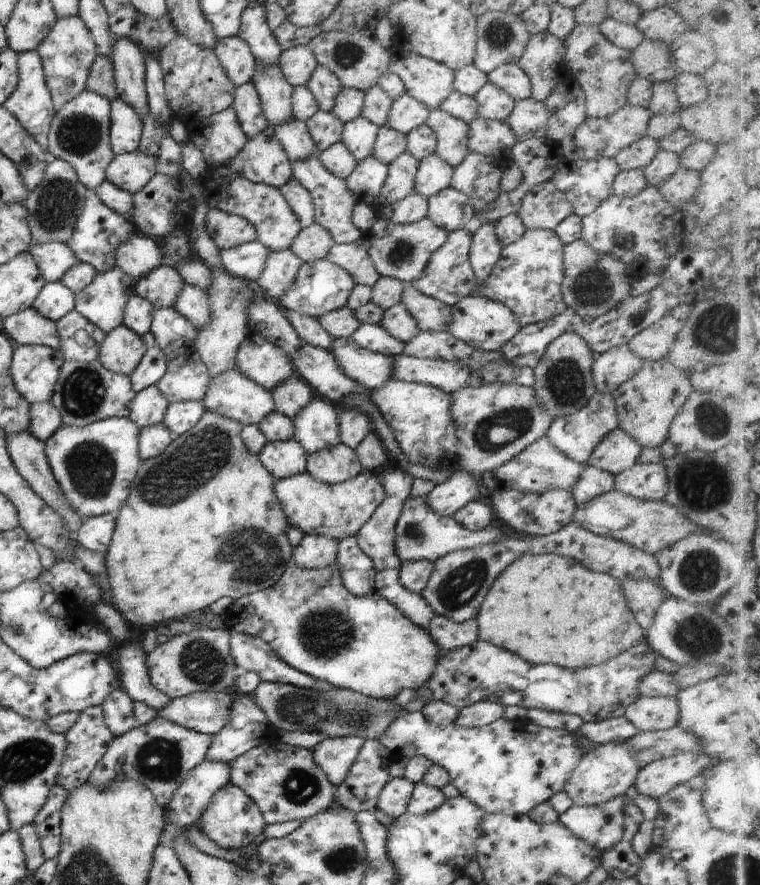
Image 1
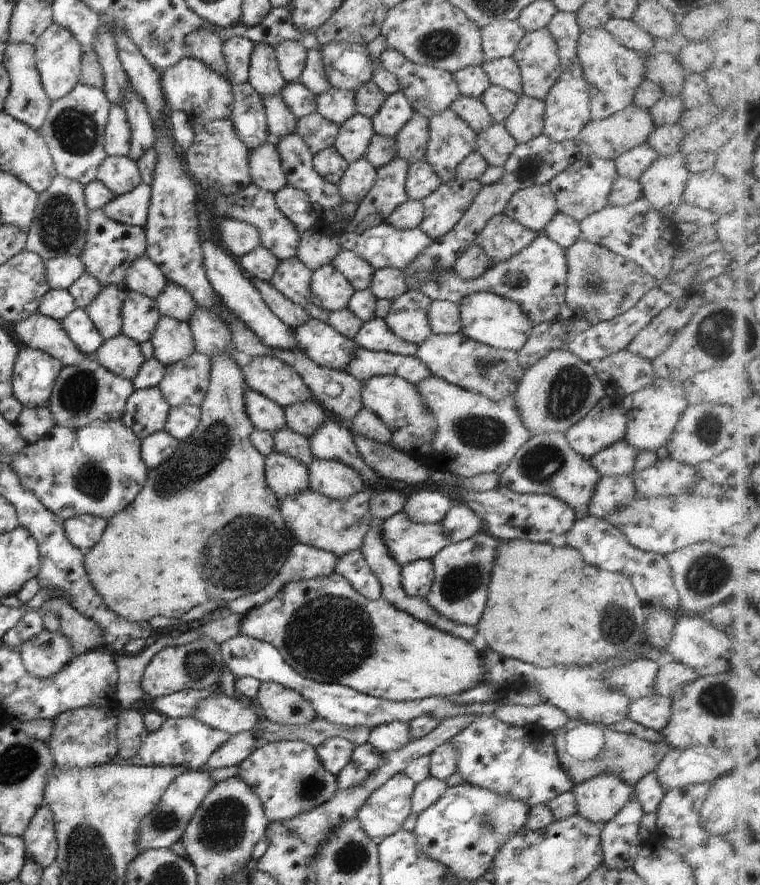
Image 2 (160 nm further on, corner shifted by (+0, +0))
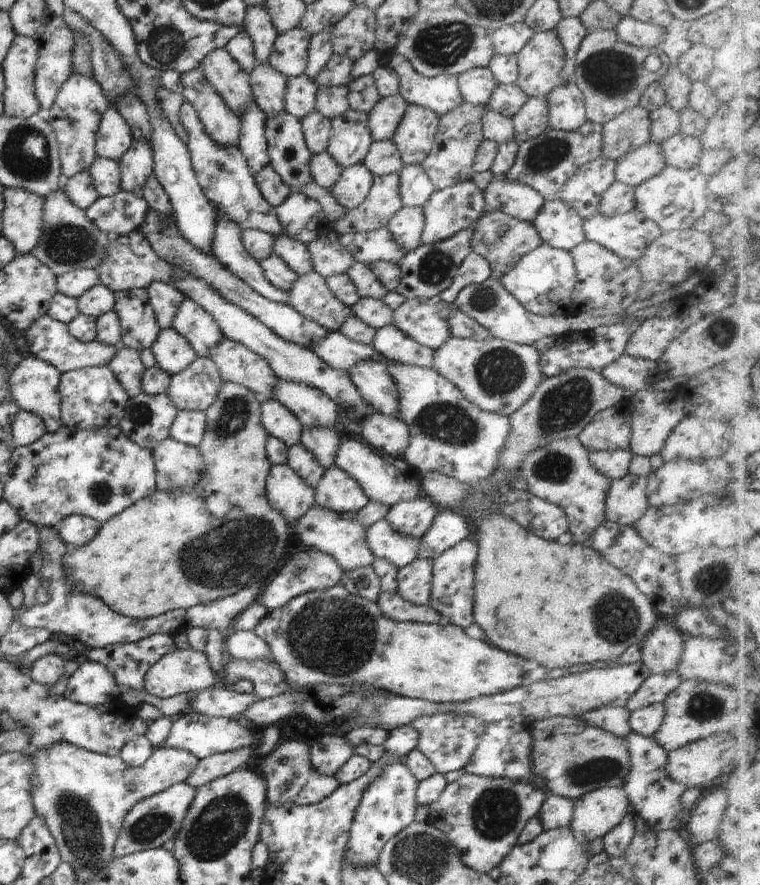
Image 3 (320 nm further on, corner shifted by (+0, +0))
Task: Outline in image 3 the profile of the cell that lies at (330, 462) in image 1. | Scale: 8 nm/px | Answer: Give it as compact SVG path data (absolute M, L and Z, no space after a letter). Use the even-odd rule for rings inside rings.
M336 465L325 470L314 490L315 505L338 514L356 514L371 501L362 487Z

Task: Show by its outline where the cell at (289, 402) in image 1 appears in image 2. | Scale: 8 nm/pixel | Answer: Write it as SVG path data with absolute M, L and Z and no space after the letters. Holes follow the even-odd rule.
M314 397L306 402L300 400L290 406L282 406L282 410L286 420L285 426L305 438L310 438L314 430L324 422L324 418L327 418L325 410Z

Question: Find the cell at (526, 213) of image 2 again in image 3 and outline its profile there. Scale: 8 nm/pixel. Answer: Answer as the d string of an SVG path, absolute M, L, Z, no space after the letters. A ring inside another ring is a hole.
M497 177L486 187L483 197L487 209L501 210L510 216L532 223L545 198L531 186Z

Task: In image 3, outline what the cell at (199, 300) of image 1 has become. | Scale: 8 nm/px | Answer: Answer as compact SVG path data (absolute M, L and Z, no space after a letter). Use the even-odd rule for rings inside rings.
M225 338L208 358L215 362L224 383L236 383L260 392L266 401L275 398L273 389L279 378L261 356L244 345Z

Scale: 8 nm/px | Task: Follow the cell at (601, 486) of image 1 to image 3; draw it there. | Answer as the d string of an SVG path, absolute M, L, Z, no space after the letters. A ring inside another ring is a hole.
M630 472L622 478L611 479L605 500L606 520L634 526L649 507L646 483L646 477L637 477Z

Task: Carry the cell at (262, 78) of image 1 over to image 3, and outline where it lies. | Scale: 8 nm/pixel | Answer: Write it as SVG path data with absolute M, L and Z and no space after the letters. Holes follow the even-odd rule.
M266 6L248 7L245 12L243 28L253 40L256 62L268 63L274 41L277 39L277 32Z

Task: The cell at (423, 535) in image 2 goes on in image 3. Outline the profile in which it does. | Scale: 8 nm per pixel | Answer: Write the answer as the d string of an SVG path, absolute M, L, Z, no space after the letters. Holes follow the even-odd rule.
M386 519L366 527L365 541L375 557L386 559L397 569L417 557L419 539L398 534Z

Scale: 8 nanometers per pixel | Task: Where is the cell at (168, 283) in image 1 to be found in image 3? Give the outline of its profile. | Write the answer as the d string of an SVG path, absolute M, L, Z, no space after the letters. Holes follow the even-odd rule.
M188 298L180 303L172 327L188 340L198 357L208 357L226 338L211 314Z

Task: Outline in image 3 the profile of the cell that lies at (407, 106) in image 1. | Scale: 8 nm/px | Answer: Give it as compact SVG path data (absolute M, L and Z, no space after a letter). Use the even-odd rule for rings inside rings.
M400 94L381 97L367 114L369 131L374 141L392 141L407 106L407 102Z

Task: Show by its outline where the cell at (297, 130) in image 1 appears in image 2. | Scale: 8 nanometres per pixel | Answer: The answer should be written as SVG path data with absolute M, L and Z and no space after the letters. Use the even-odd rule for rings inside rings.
M281 96L263 98L267 117L268 134L273 141L296 132L297 119L290 113Z

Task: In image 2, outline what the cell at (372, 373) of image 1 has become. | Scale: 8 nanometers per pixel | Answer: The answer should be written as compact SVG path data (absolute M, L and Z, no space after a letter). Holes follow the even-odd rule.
M310 319L302 328L292 328L296 342L307 358L322 368L348 370L355 341L341 336L332 326L320 320Z

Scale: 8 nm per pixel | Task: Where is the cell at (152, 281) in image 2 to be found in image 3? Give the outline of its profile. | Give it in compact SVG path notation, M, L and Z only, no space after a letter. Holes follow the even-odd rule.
M160 281L150 283L145 289L161 330L169 329L172 327L180 303L186 296L176 287Z

